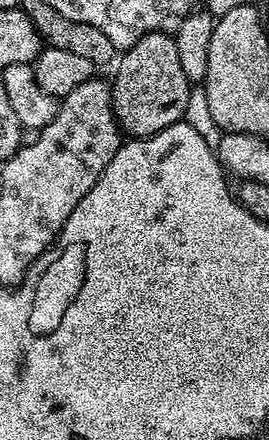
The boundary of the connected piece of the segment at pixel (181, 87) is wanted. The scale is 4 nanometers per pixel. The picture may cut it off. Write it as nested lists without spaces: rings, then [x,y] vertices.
[[[172,34],[145,35],[140,41],[133,43],[133,47],[122,50],[114,69],[115,81],[110,82],[111,106],[115,118],[119,120],[120,130],[128,138],[151,137],[188,116],[187,104],[191,101],[193,82],[181,68],[177,43]]]

